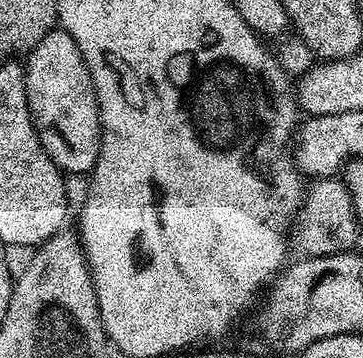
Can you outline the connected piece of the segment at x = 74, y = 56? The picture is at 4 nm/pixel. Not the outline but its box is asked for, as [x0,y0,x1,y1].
[23,29,101,175]

